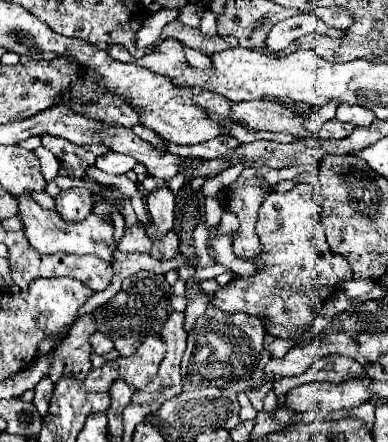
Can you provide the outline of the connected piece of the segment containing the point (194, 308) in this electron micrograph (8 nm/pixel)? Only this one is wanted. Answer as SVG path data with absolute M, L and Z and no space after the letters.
M187 281L187 287L189 287L189 303L187 303L187 311L185 311L185 331L193 329L195 321L205 315L207 311L207 295L201 295L195 291L197 283L193 281Z

